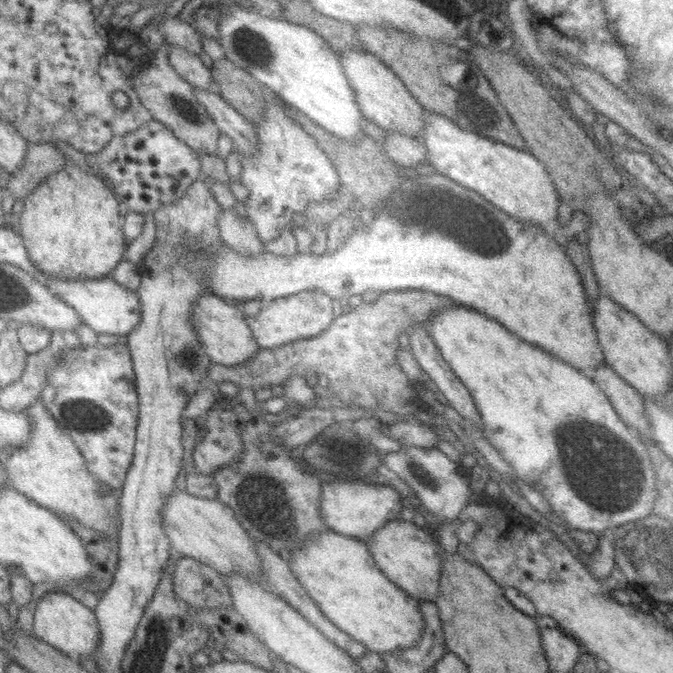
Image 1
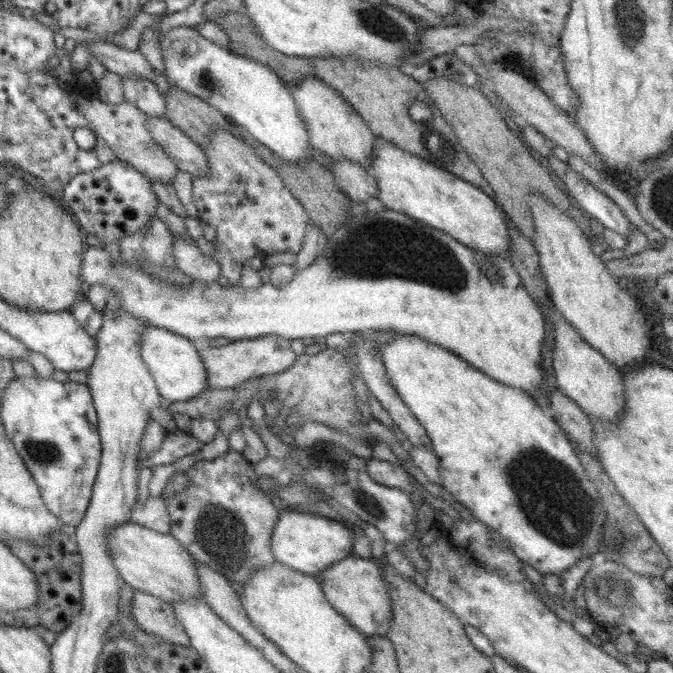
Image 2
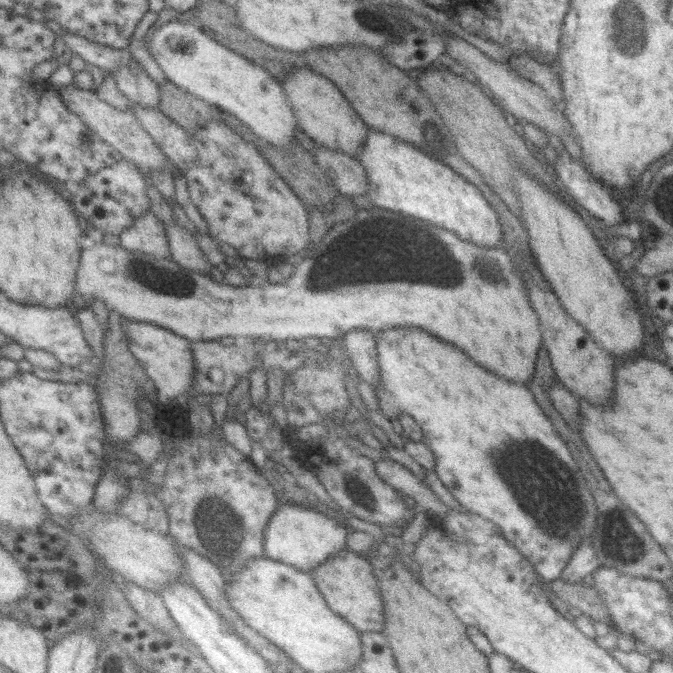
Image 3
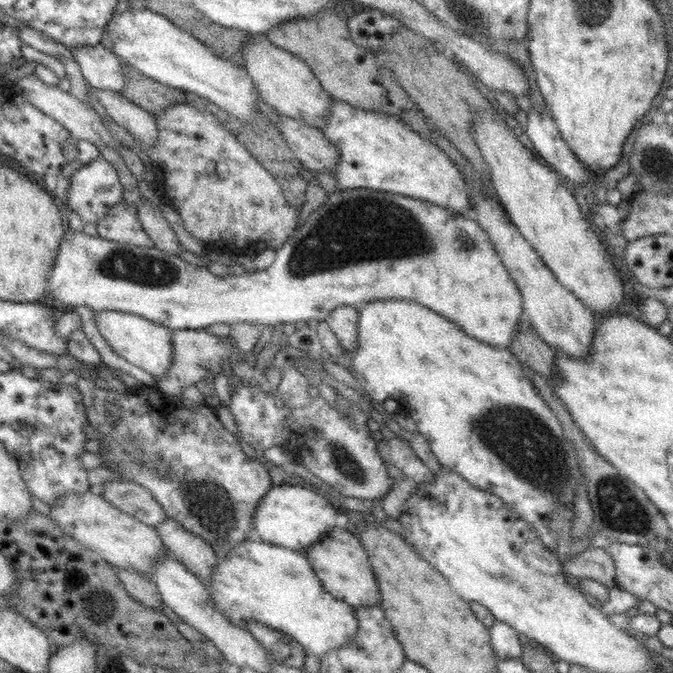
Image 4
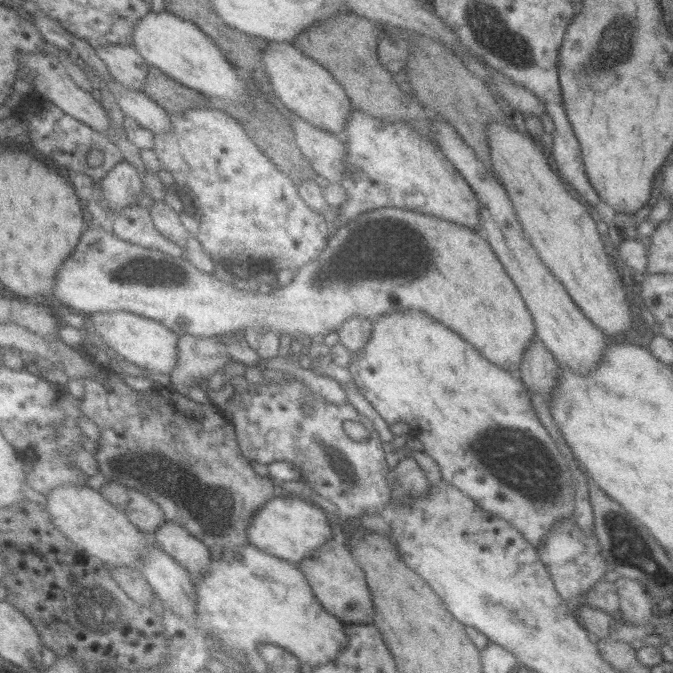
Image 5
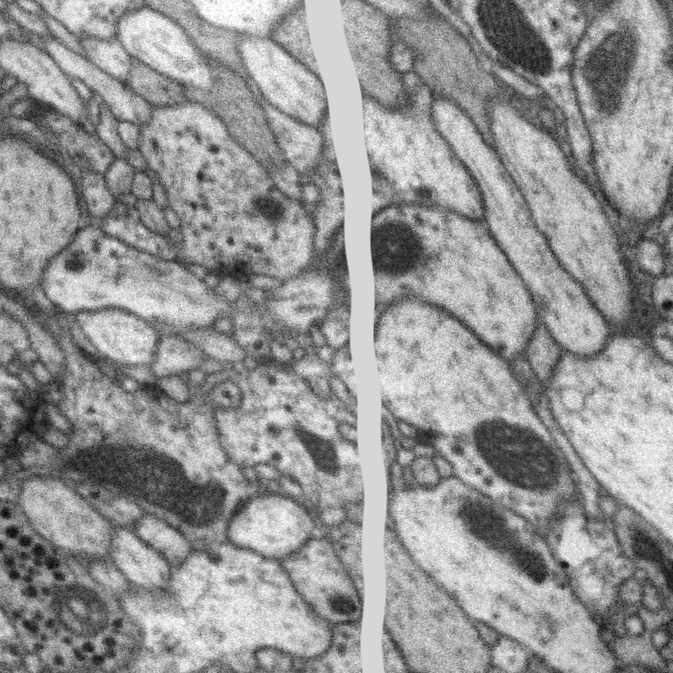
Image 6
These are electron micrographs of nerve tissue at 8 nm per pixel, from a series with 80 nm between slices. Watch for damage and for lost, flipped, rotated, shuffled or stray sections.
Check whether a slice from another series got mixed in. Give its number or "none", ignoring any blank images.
none

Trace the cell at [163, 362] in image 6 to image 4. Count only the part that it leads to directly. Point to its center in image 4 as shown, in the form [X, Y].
[189, 347]

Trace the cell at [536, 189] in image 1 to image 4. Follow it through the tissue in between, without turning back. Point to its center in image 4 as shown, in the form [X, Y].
[377, 152]

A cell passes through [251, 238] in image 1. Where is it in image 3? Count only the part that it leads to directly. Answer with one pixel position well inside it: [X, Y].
[185, 250]

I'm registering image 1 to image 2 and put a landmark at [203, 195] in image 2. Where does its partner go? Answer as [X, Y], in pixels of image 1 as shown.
[242, 157]

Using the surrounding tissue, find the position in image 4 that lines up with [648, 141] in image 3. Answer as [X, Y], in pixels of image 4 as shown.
[622, 106]

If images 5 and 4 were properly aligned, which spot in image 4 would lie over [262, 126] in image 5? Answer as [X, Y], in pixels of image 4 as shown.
[235, 113]

